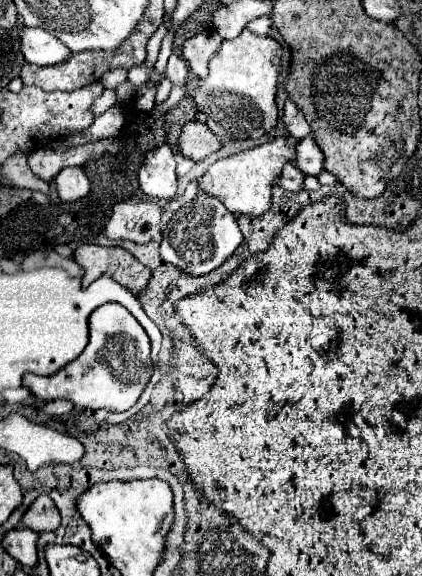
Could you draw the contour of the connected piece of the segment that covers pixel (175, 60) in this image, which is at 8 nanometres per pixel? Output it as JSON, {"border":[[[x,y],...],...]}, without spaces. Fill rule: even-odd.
{"border":[[[171,55],[169,57],[169,63],[167,63],[167,73],[169,81],[173,85],[183,85],[187,81],[187,75],[189,75],[189,67],[187,67],[187,61],[179,55]]]}

